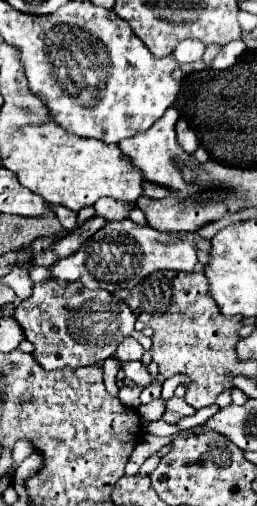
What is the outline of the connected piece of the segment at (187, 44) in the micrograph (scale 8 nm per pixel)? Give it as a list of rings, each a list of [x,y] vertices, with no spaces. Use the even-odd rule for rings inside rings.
[[[184,39],[180,41],[180,45],[176,45],[172,55],[176,57],[178,63],[194,63],[202,59],[202,53],[204,53],[204,43],[196,39]]]

